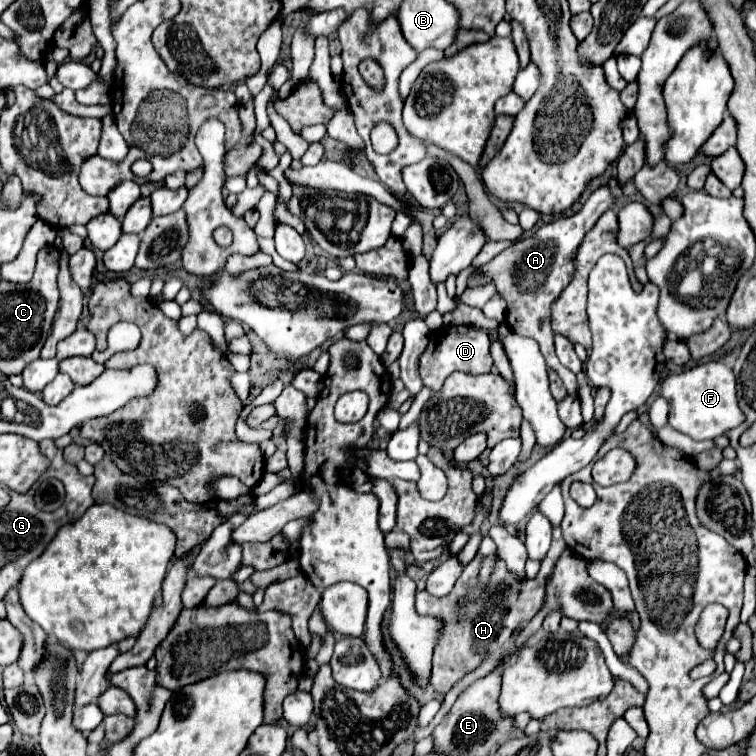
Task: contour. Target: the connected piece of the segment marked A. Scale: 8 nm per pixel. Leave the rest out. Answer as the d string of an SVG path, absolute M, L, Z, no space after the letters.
M608 184L600 186L596 192L590 194L590 198L586 200L580 212L544 224L540 230L536 230L536 234L518 240L514 246L506 248L494 260L490 260L480 268L480 272L486 272L492 278L492 282L498 288L498 294L508 300L516 318L512 330L520 336L530 336L540 344L540 352L544 354L548 368L562 378L570 396L576 394L576 376L574 372L564 368L554 354L550 312L554 300L558 300L558 296L562 294L562 288L566 288L566 284L570 284L570 280L574 278L574 256L578 246L582 244L582 238L596 224L596 220L614 204L616 204L616 196L612 194L612 188Z

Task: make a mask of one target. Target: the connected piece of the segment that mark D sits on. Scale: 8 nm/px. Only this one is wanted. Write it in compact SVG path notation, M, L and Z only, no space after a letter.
M448 326L440 330L440 338L434 336L420 360L420 376L424 386L432 388L434 392L442 388L444 380L452 372L466 372L466 374L486 374L492 372L492 358L490 358L490 336L488 332L476 326Z

